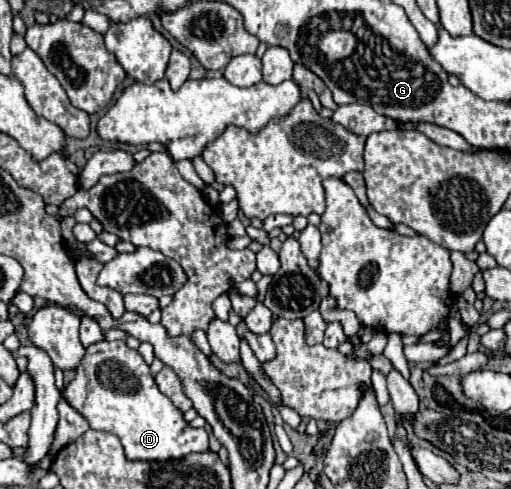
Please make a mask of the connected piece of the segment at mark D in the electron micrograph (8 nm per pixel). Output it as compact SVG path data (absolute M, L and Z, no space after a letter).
M125 341L91 343L63 397L89 421L91 429L117 435L127 459L171 461L185 459L189 453L209 451L207 431L193 429L183 419L183 413L159 391L149 373L149 365L137 351L129 349Z

